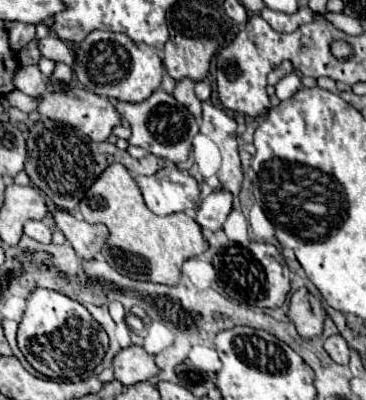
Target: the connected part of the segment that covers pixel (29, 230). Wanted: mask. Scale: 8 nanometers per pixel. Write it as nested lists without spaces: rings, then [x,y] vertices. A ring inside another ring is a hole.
[[[28,221],[24,225],[24,233],[40,243],[50,243],[52,241],[52,229],[48,227],[46,221]]]

